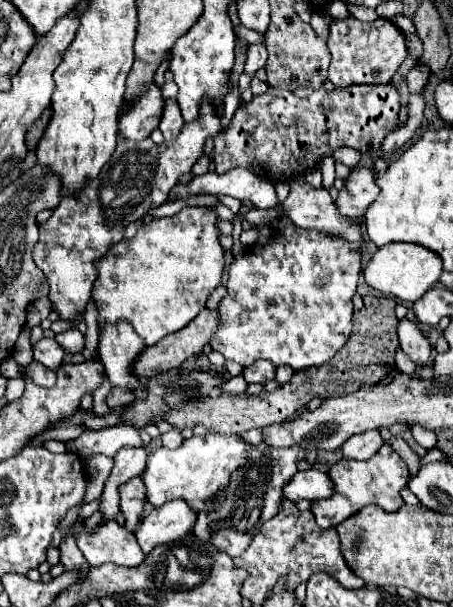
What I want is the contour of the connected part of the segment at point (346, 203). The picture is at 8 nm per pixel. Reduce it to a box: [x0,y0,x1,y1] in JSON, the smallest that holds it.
[336,167,380,225]

